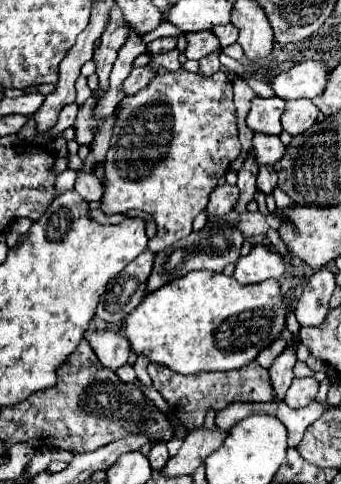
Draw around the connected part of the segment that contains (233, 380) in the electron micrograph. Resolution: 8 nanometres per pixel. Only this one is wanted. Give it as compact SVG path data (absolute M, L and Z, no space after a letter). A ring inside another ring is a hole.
M257 361L241 367L237 371L201 371L197 375L181 375L171 371L169 367L161 367L157 363L149 363L147 367L153 387L161 393L161 397L169 403L173 415L185 425L185 429L193 431L203 427L203 419L207 409L215 413L225 409L231 403L247 401L247 403L265 403L273 399L273 389L269 383L269 371L265 371Z

